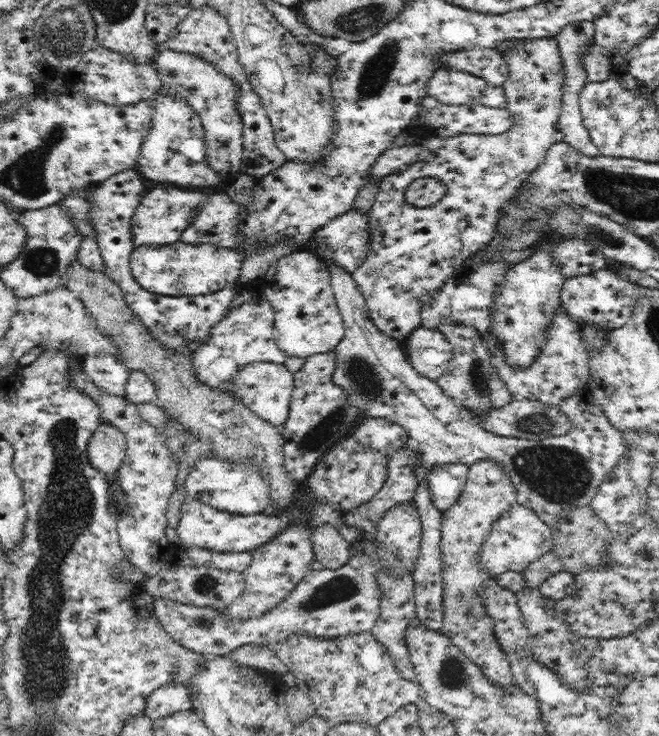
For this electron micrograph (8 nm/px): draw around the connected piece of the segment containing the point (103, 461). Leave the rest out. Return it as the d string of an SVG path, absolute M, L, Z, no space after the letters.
M104 422L88 440L88 460L103 476L115 476L124 460L126 437L120 429Z

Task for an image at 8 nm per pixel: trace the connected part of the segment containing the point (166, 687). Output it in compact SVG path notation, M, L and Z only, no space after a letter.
M168 682L156 688L146 700L145 714L152 720L170 716L174 712L190 711L192 709L191 695L186 684Z

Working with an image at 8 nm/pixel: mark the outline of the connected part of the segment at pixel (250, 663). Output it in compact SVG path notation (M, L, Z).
M244 644L235 648L228 656L236 663L256 670L264 670L283 677L288 673L288 668L281 662L278 655L271 647L257 644Z

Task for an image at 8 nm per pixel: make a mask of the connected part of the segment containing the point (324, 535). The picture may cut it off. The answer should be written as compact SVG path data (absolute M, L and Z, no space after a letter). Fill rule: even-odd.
M332 524L312 527L311 541L314 559L319 567L336 570L348 562L352 544Z

